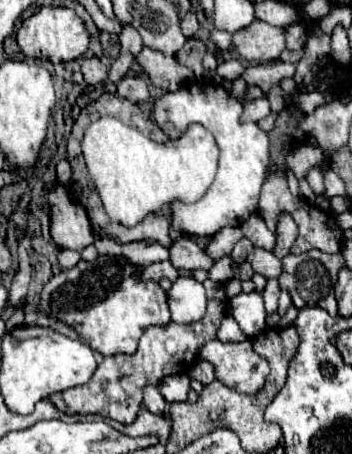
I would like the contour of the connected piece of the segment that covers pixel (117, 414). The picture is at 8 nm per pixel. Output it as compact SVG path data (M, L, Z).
M211 300L207 304L211 308L211 328L203 320L193 324L175 324L169 322L167 326L151 326L143 332L139 340L139 348L135 354L115 354L105 356L101 364L97 366L93 378L83 384L69 388L61 394L63 402L67 404L69 414L105 414L121 424L131 424L137 418L137 412L141 408L141 394L147 384L157 384L169 374L187 374L199 356L201 346L211 338L215 338L217 328L227 314L227 308L219 300Z

